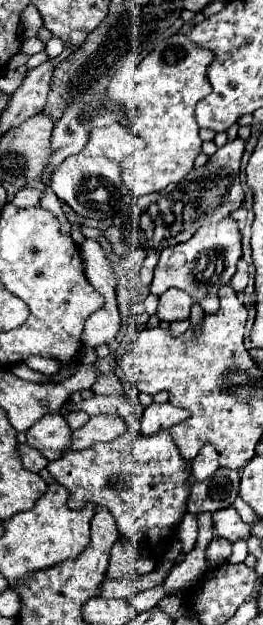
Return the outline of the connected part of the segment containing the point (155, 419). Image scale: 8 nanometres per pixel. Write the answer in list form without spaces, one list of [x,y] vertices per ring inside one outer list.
[[[151,403],[143,411],[141,431],[145,435],[153,435],[153,433],[169,429],[175,423],[181,423],[187,417],[189,417],[189,411],[179,409],[179,407],[171,405],[171,403]]]

